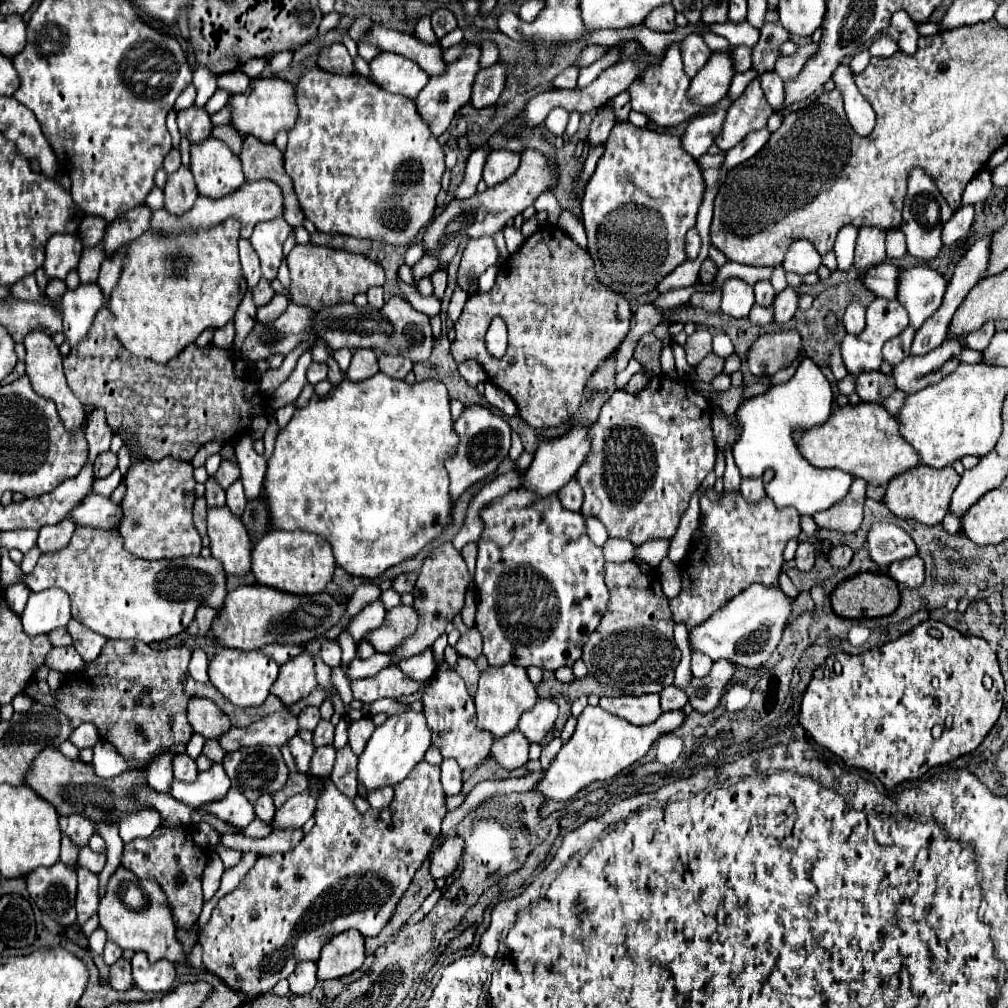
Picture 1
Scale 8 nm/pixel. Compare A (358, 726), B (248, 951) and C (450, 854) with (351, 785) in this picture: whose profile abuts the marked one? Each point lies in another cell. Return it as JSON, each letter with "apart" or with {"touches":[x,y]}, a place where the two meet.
{"A":{"touches":[351,750]},"B":{"touches":[341,792]},"C":"apart"}

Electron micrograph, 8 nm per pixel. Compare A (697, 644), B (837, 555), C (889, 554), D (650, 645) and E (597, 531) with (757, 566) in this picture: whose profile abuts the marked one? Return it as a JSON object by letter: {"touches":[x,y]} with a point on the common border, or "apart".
{"A":{"touches":[733,597]},"B":"apart","C":"apart","D":{"touches":[671,611]},"E":"apart"}

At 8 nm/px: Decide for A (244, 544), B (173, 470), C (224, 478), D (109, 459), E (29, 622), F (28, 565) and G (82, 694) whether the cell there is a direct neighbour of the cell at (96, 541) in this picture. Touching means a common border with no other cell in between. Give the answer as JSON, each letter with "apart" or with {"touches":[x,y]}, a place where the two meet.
{"A":{"touches":[221,563]},"B":{"touches":[148,559]},"C":"apart","D":"apart","E":{"touches":[63,591]},"F":{"touches":[34,567]},"G":{"touches":[130,639]}}

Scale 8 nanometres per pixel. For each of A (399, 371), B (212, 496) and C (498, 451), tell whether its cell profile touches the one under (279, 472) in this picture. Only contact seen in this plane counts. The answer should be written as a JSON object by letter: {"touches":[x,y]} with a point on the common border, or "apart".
{"A":{"touches":[390,377]},"B":"apart","C":{"touches":[451,458]}}

